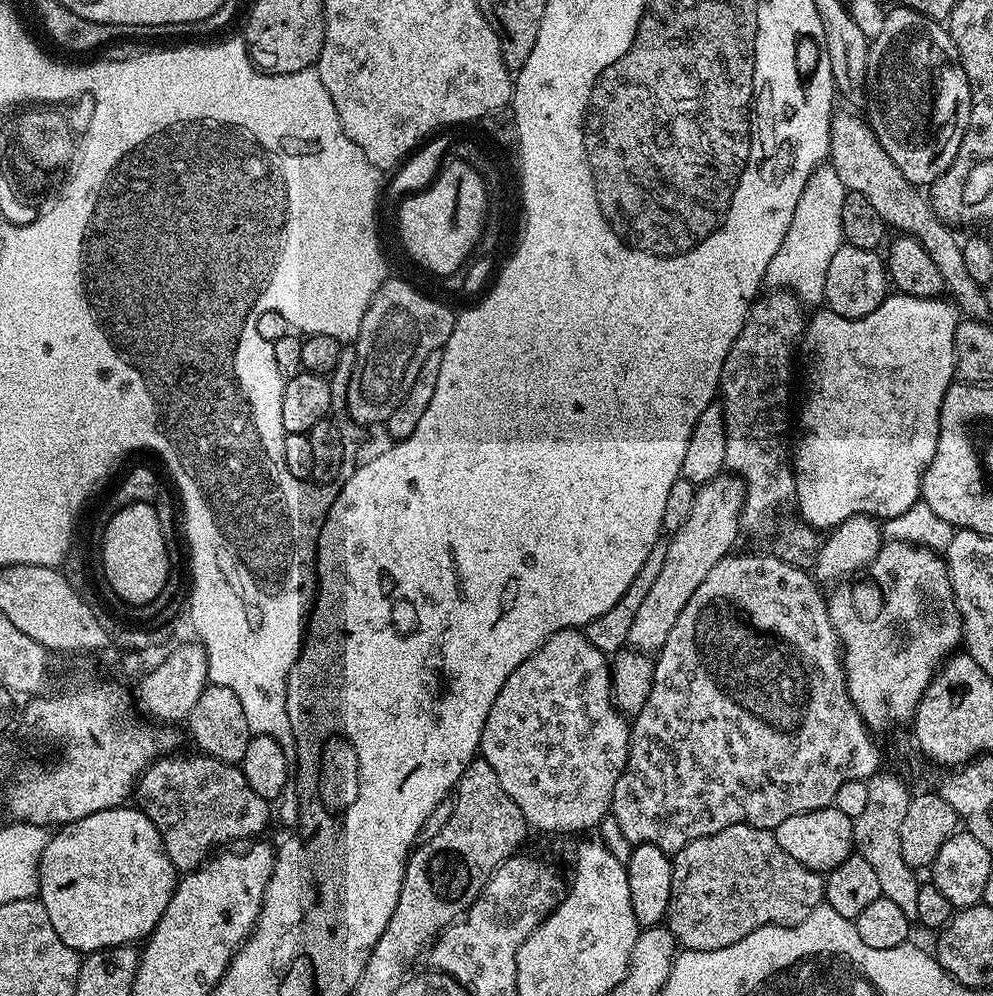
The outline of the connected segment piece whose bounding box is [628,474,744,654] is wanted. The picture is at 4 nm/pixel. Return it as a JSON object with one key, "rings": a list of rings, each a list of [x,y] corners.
{"rings":[[[735,474],[718,475],[697,487],[690,518],[677,532],[671,533],[669,540],[672,541],[667,541],[666,562],[662,571],[634,614],[628,644],[635,651],[641,654],[659,653],[674,622],[678,622],[678,614],[686,610],[690,594],[694,594],[694,590],[702,586],[706,574],[710,574],[710,570],[714,570],[714,566],[718,566],[718,562],[735,549],[732,547],[736,544],[736,535],[742,532],[740,511],[743,508],[744,483]]]}

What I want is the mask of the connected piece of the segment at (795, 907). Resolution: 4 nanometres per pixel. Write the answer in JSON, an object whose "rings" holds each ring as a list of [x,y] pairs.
{"rings":[[[731,824],[726,826],[726,830],[718,830],[718,834],[690,842],[672,856],[672,893],[666,927],[681,949],[693,952],[722,950],[768,924],[783,928],[801,924],[823,903],[824,876],[790,858],[790,854],[778,846],[775,831],[749,824]]]}

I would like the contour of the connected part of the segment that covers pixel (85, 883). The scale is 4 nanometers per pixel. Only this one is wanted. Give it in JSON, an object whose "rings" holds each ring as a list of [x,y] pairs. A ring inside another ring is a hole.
{"rings":[[[121,806],[111,808],[110,810],[98,810],[98,814],[90,814],[86,818],[78,818],[78,822],[70,822],[69,824],[57,827],[55,831],[48,837],[48,845],[46,850],[42,850],[42,858],[40,859],[40,895],[39,899],[42,906],[46,906],[46,914],[50,914],[50,922],[54,926],[54,930],[58,930],[58,938],[62,938],[62,942],[66,942],[66,946],[70,946],[75,952],[87,954],[90,952],[100,952],[104,948],[116,948],[119,944],[131,945],[132,940],[143,941],[152,935],[156,929],[157,922],[162,918],[162,914],[166,910],[166,906],[170,906],[170,898],[174,894],[178,883],[178,873],[176,867],[170,862],[170,858],[166,854],[166,850],[162,846],[162,838],[158,834],[158,830],[154,830],[154,822],[150,822],[150,818],[146,818],[146,814],[140,811],[139,807]]]}

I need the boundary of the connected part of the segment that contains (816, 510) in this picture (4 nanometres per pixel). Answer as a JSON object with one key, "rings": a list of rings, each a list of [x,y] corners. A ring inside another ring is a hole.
{"rings":[[[889,294],[883,302],[866,318],[842,318],[827,310],[816,310],[805,323],[802,337],[802,349],[808,359],[808,393],[804,396],[804,405],[800,408],[800,437],[794,440],[794,471],[796,474],[796,495],[794,504],[800,507],[799,519],[810,528],[831,530],[845,522],[852,515],[866,515],[883,522],[898,518],[908,511],[910,506],[921,499],[920,487],[924,471],[934,458],[940,433],[940,410],[946,390],[956,374],[956,355],[954,354],[954,330],[958,323],[958,309],[951,299],[940,296],[906,296]]]}

